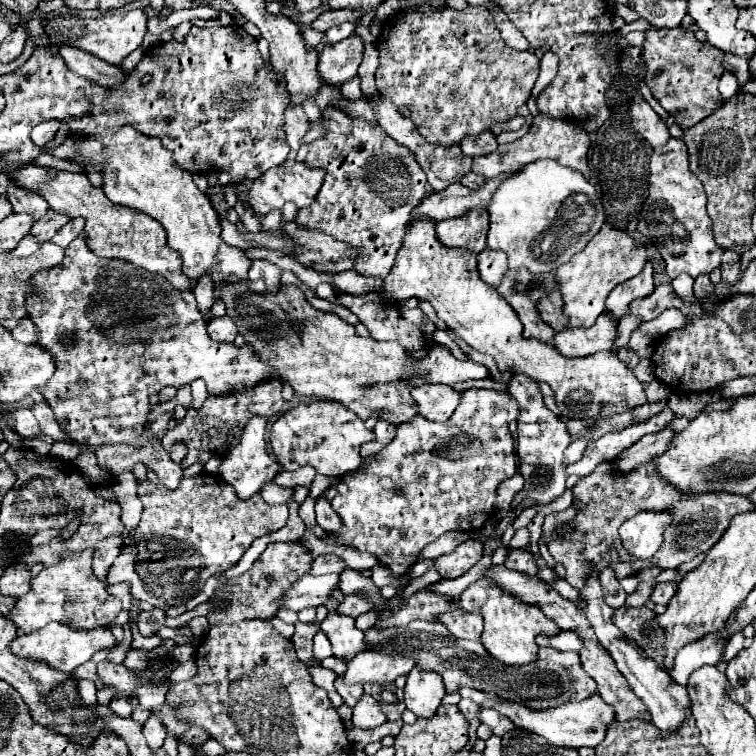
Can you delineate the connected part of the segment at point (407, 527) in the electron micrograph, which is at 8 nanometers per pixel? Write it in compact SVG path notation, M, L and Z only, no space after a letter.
M466 390L464 396L462 396L462 402L458 404L456 412L452 414L452 418L448 418L446 422L426 422L426 418L422 418L422 414L416 414L412 420L404 422L398 426L398 432L396 432L396 438L384 448L380 450L370 466L362 472L350 472L348 476L344 476L344 482L350 486L350 492L346 496L336 496L332 500L332 508L338 512L338 516L342 518L342 528L336 532L340 536L340 544L344 546L356 546L360 552L370 552L378 558L380 564L388 566L394 574L408 574L408 570L412 568L412 564L420 558L422 550L426 548L426 544L434 542L436 538L440 538L442 534L450 532L450 530L462 530L462 532L470 532L472 528L478 530L482 528L488 518L492 516L494 512L494 502L496 502L496 496L498 496L498 486L508 480L510 476L516 474L516 456L514 456L514 438L508 430L508 424L512 420L518 418L518 402L514 402L514 398L510 398L510 394L506 392L498 392L498 390Z

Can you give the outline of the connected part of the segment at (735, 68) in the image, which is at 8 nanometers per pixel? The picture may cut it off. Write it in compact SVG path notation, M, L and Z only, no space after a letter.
M726 54L726 56L724 56L724 64L726 64L726 68L728 68L730 72L734 72L734 74L738 76L738 82L740 82L740 88L738 88L738 90L742 90L742 84L748 80L748 60Z

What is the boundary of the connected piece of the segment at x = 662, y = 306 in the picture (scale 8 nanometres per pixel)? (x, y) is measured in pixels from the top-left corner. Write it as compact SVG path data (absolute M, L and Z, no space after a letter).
M662 284L662 286L656 286L656 290L650 296L630 302L628 314L636 316L636 318L642 318L642 320L654 320L656 316L660 316L670 306L678 308L680 302L674 298L672 286L670 284Z

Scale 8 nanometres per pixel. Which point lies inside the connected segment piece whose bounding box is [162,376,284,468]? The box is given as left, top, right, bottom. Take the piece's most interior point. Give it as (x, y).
(212, 431)

